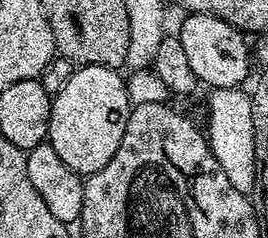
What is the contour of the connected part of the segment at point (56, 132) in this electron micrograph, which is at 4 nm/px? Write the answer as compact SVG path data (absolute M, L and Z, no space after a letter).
M82 65L74 75L70 75L70 83L62 87L62 91L54 94L50 111L50 127L47 144L58 151L58 156L70 171L87 179L91 173L102 171L110 159L114 159L114 151L118 151L118 143L122 143L122 135L126 131L126 119L132 114L133 102L128 101L128 85L124 82L120 69L111 69L101 65Z

